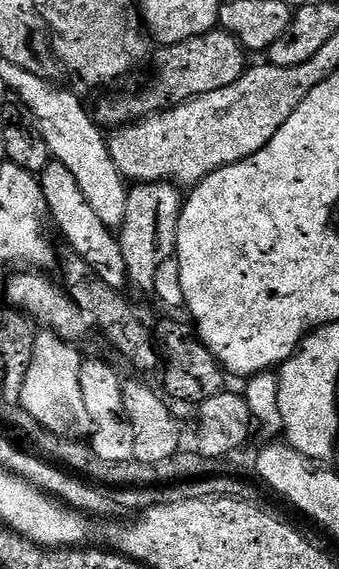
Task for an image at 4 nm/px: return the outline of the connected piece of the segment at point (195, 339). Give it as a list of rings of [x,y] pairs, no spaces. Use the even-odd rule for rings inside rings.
[[[186,321],[184,322],[167,322],[160,330],[154,331],[155,341],[163,361],[161,375],[163,374],[164,387],[162,386],[162,389],[168,399],[176,398],[179,402],[198,404],[209,400],[209,396],[224,393],[225,371],[213,356],[213,352],[205,348],[205,344],[194,329]]]

